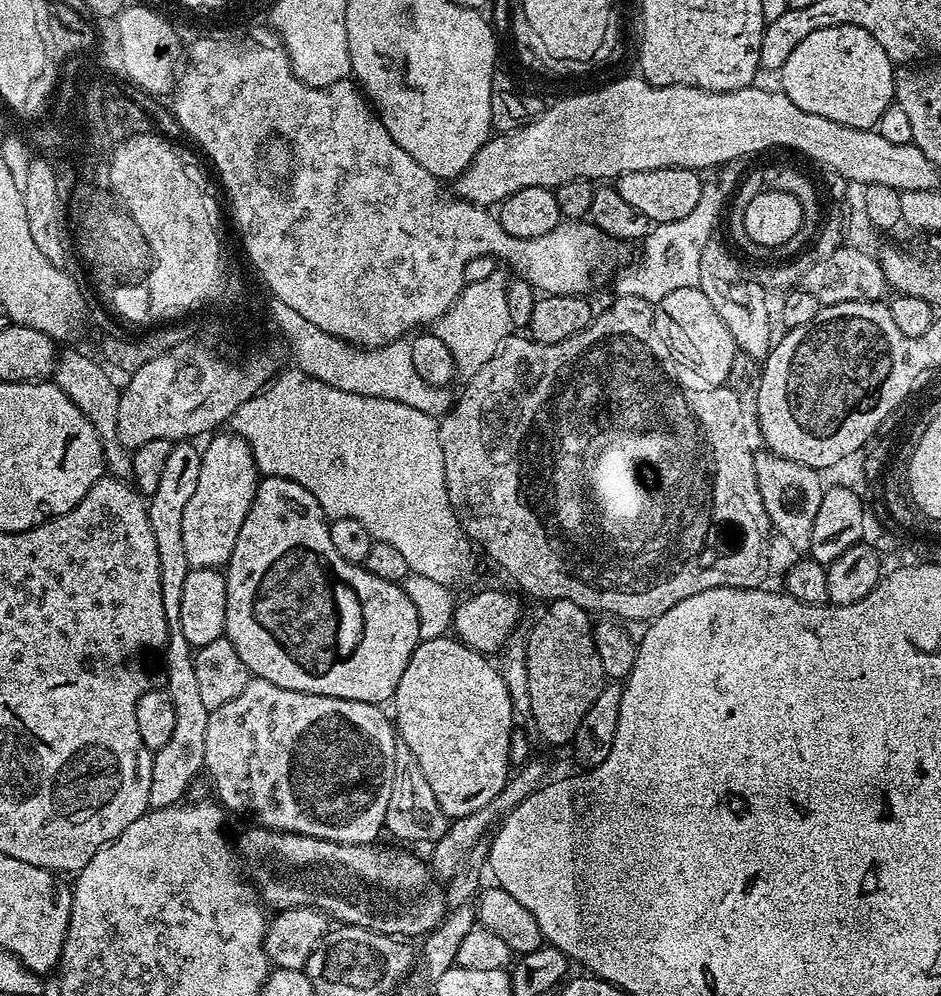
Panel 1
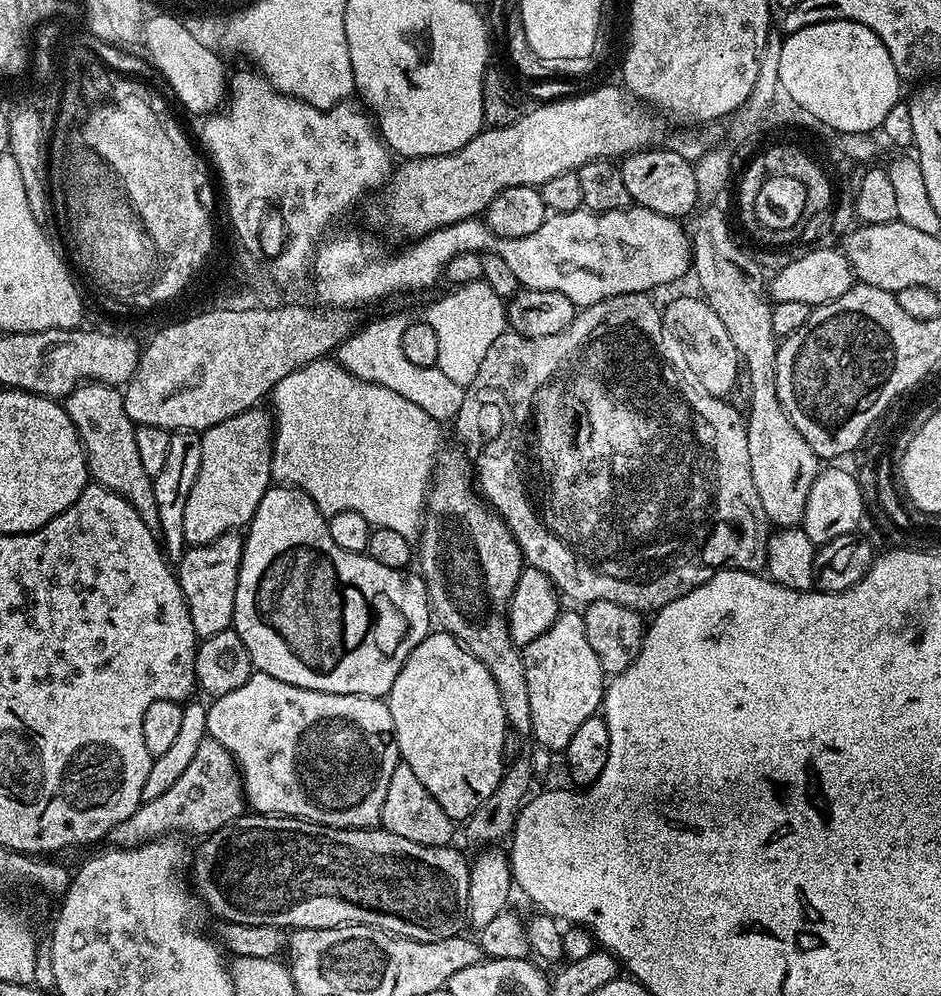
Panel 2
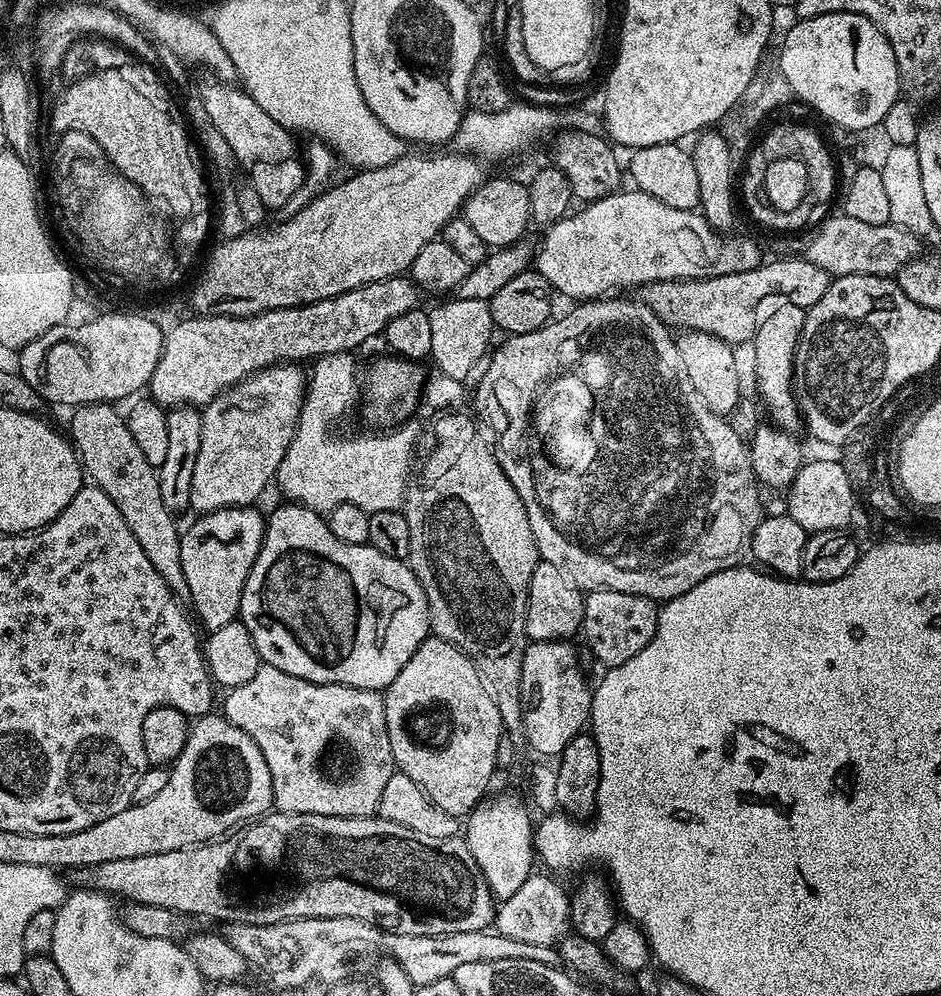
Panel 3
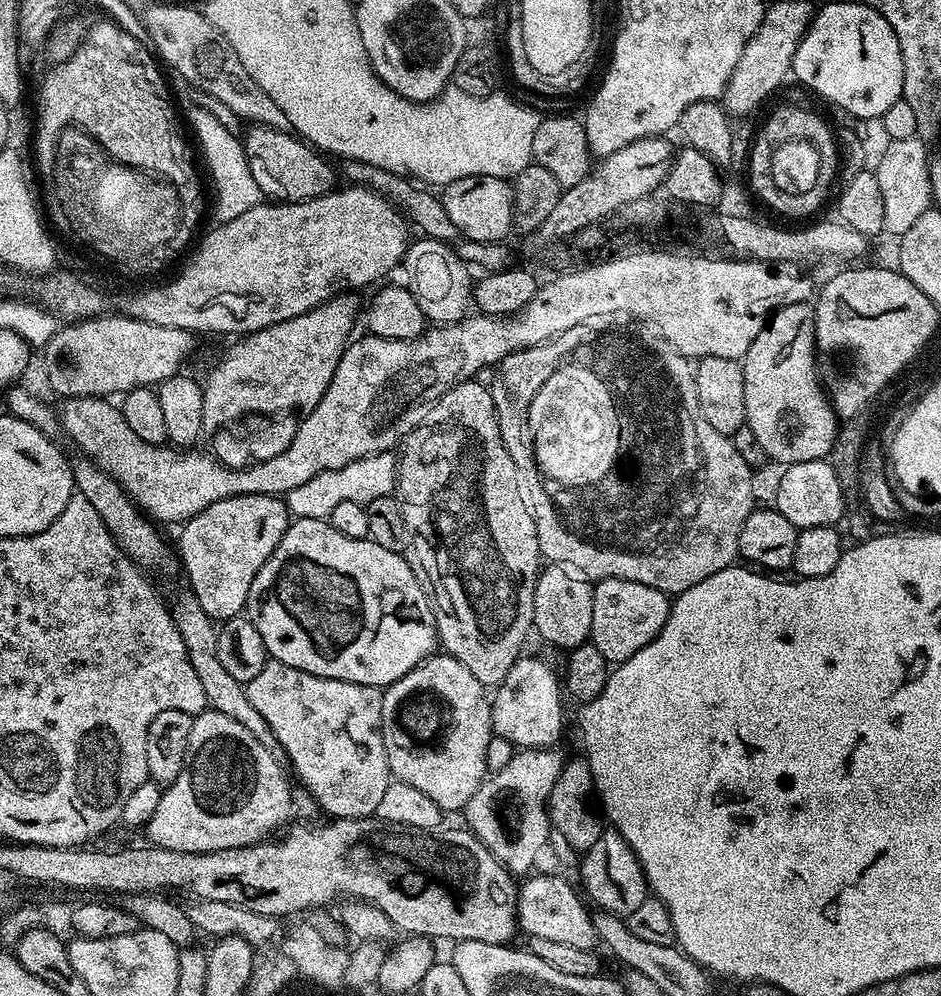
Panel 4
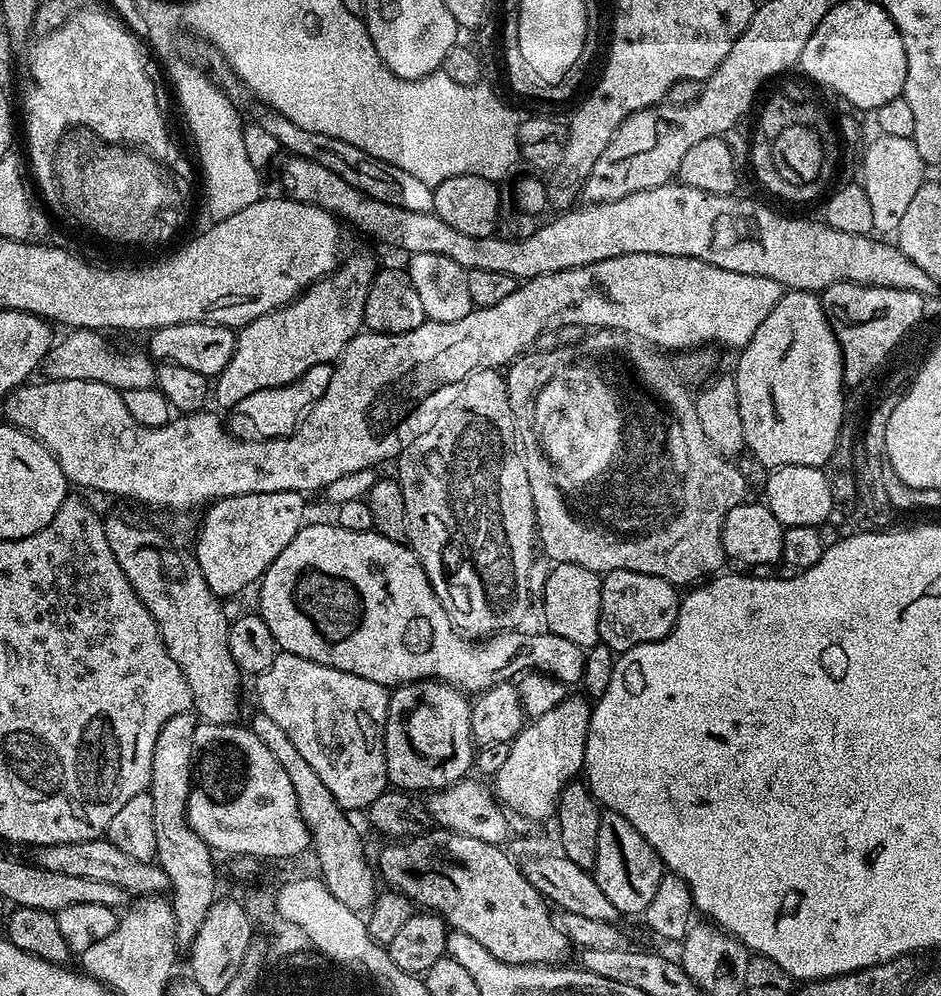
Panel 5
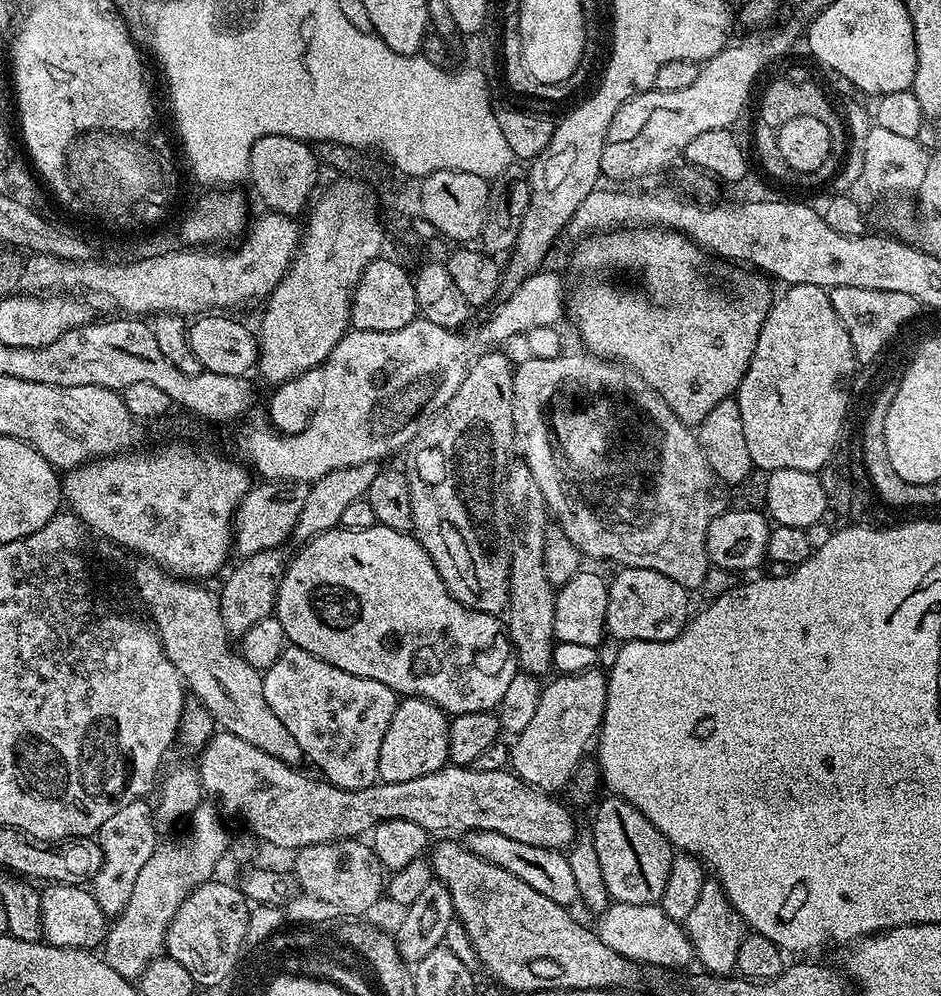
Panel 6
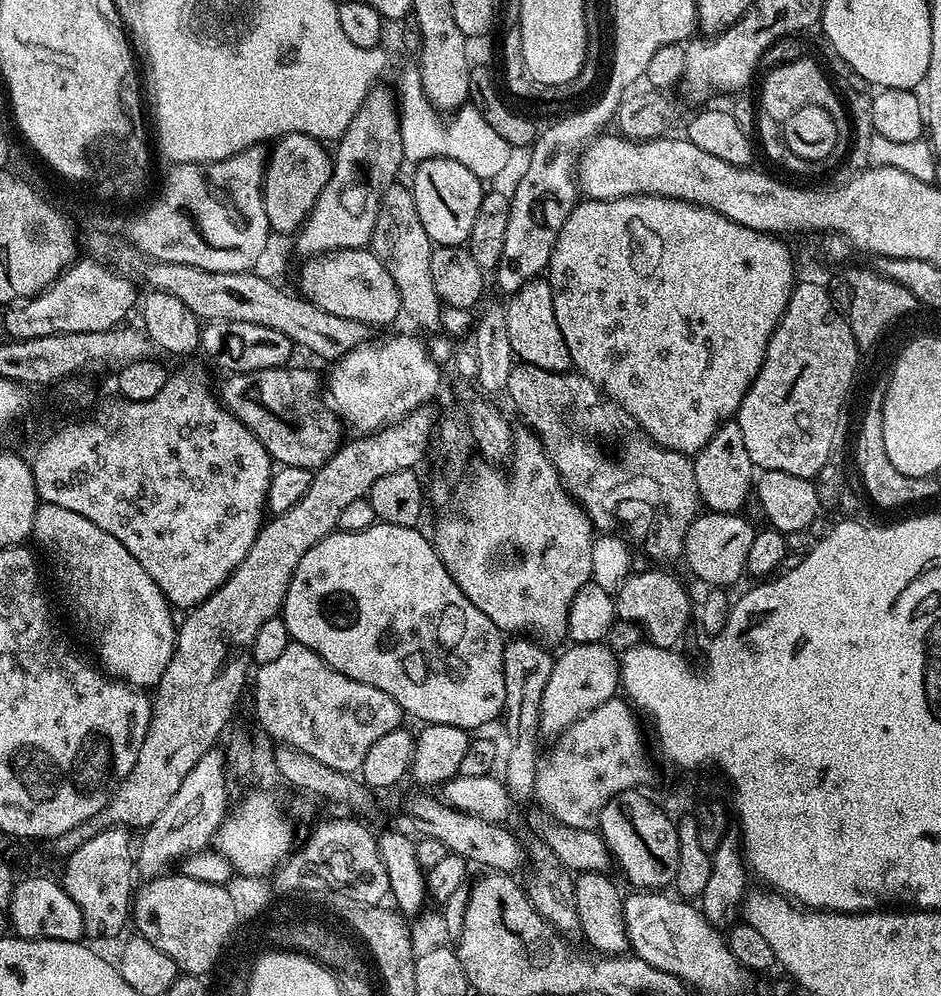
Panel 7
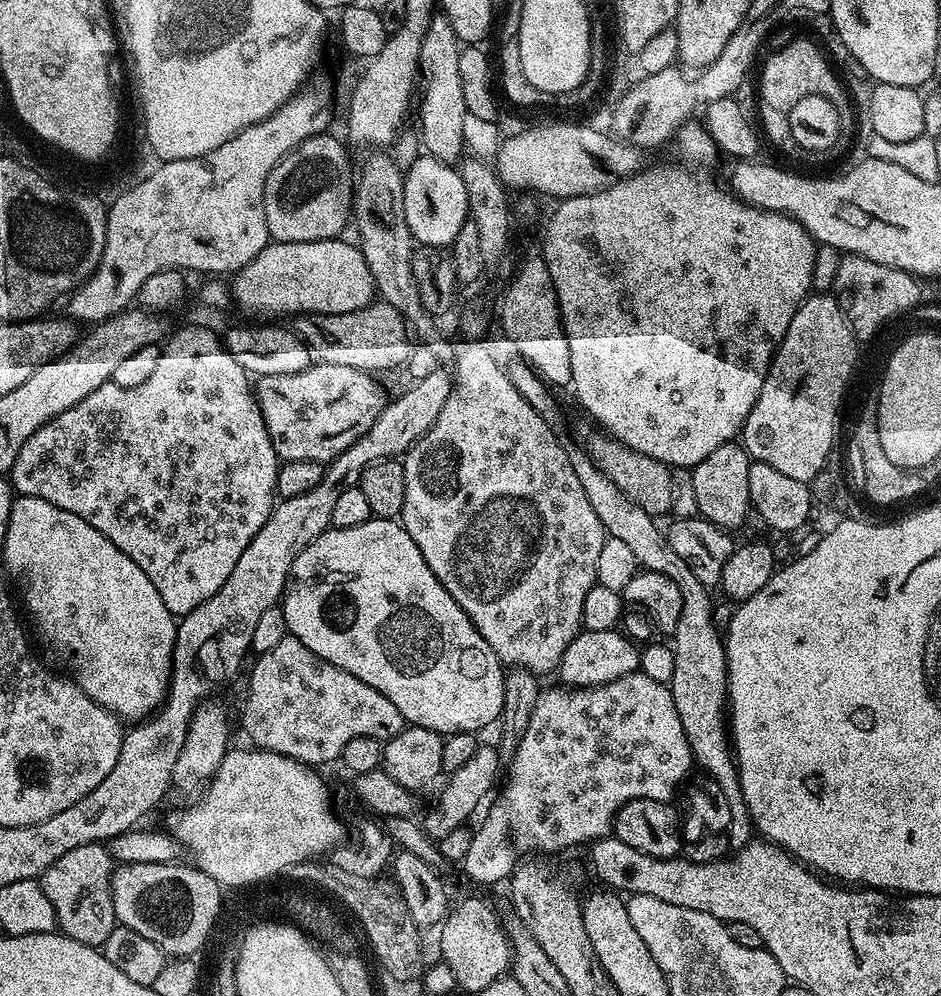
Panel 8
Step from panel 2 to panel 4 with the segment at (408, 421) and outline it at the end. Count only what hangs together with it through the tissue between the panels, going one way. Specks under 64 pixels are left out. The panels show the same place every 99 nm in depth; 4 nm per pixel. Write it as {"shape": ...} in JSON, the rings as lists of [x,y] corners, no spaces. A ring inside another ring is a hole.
{"shape":[[[379,452],[366,458],[358,458],[338,470],[326,470],[322,474],[314,474],[310,482],[302,482],[302,486],[294,486],[294,490],[286,493],[289,513],[295,519],[318,518],[327,520],[330,510],[342,502],[358,502],[367,506],[374,498],[393,495],[398,488],[398,460],[392,452]]]}

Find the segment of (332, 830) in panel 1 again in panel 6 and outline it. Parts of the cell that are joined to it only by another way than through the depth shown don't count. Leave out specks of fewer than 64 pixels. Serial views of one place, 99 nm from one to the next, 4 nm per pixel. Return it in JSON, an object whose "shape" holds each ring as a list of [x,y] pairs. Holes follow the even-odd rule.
{"shape":[[[291,646],[284,647],[278,662],[274,662],[274,666],[267,668],[262,675],[266,702],[279,721],[290,730],[291,737],[303,750],[307,763],[312,763],[327,783],[335,788],[362,790],[380,780],[378,750],[382,750],[386,726],[390,726],[390,718],[394,718],[398,703],[398,694],[390,690],[390,686],[346,674],[346,670],[338,670],[338,666],[330,666],[330,662],[322,662],[322,658],[314,658],[314,654]]]}

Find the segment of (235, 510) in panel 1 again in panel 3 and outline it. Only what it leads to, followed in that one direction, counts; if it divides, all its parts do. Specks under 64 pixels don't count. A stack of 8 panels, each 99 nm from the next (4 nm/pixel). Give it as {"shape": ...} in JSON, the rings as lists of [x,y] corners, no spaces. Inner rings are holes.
{"shape":[[[289,362],[264,368],[253,376],[246,376],[240,383],[228,388],[210,403],[203,405],[202,446],[198,446],[198,462],[194,462],[194,478],[190,478],[190,508],[196,514],[217,512],[223,508],[246,508],[257,503],[256,499],[276,479],[276,471],[296,433],[300,411],[304,405],[306,372],[299,363]]]}

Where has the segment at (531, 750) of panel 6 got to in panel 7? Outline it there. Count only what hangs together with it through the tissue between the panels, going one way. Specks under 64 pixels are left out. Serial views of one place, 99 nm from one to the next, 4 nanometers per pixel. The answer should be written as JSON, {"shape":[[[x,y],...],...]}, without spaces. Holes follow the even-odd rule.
{"shape":[[[573,643],[553,662],[553,670],[542,693],[540,710],[541,737],[555,738],[575,720],[582,718],[607,700],[613,699],[620,688],[620,656],[607,648],[607,643]]]}

